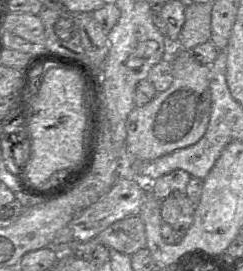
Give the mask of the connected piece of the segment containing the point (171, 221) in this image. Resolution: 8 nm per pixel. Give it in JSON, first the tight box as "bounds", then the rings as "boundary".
{"bounds":[161,192,196,233],"boundary":[[[173,192],[161,201],[161,219],[175,231],[186,233],[193,222],[196,205],[185,192]]]}

